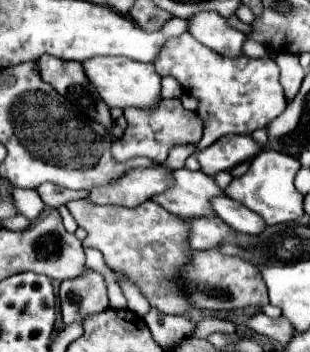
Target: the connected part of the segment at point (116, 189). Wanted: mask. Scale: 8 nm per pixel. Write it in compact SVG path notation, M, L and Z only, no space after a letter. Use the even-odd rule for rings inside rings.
M164 166L156 168L132 168L124 172L110 186L94 186L90 190L90 200L94 204L118 204L118 206L138 206L160 194L170 186L170 170Z

